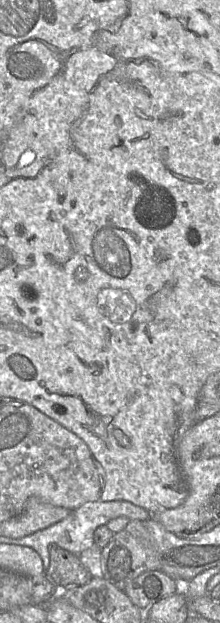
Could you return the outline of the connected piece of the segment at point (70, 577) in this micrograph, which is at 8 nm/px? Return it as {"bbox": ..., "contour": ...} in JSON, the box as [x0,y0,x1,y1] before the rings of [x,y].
{"bbox":[46,544,92,591],"contour":[[[55,544],[50,546],[50,564],[46,575],[60,591],[71,586],[85,585],[92,578],[78,555]]]}

